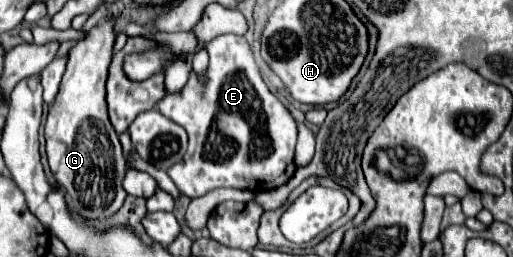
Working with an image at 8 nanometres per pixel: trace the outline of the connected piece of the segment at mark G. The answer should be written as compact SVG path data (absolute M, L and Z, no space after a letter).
M106 20L102 26L94 26L84 40L80 40L70 52L68 52L68 64L66 72L60 84L60 92L50 106L48 120L46 120L46 154L50 162L50 170L56 178L56 182L68 192L70 208L88 220L106 220L112 216L126 198L126 190L122 188L122 180L126 174L126 158L122 154L122 146L118 140L118 134L108 118L108 106L106 106L106 78L108 78L108 66L112 58L112 46L114 46L114 32L112 32L114 20Z

